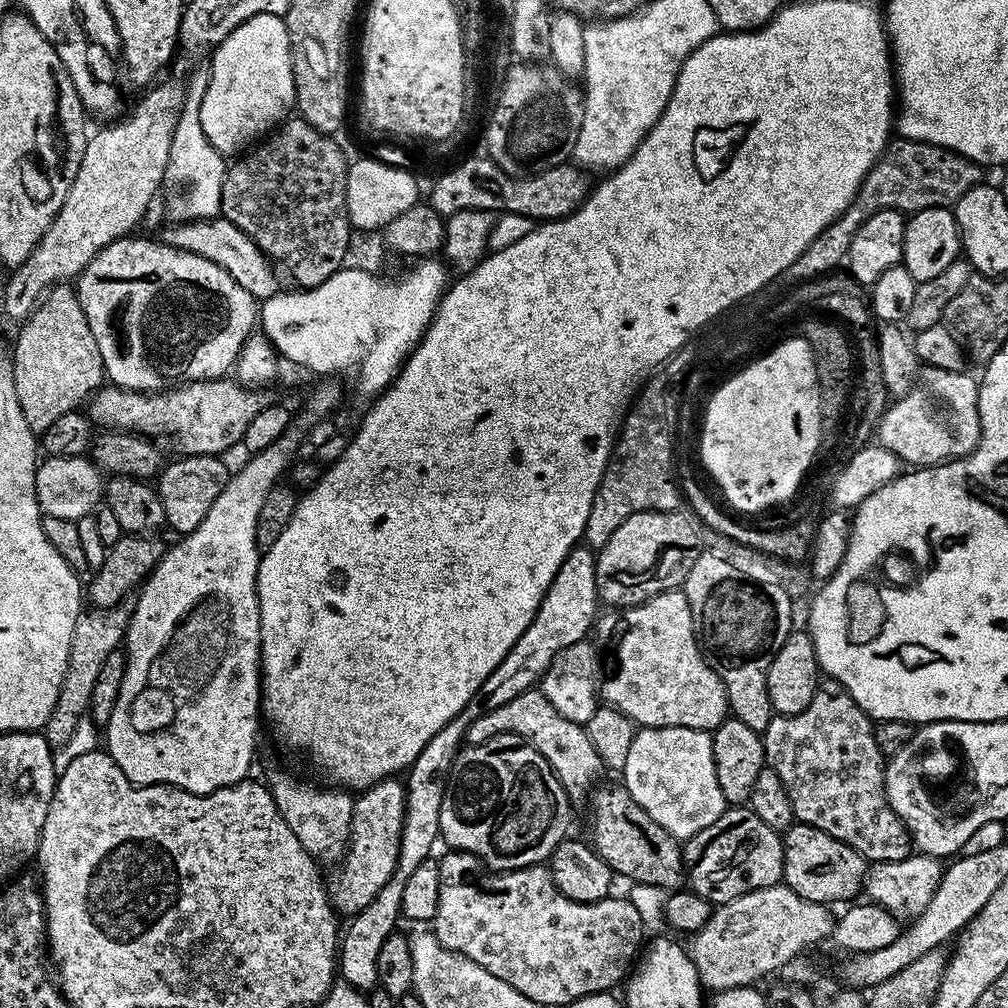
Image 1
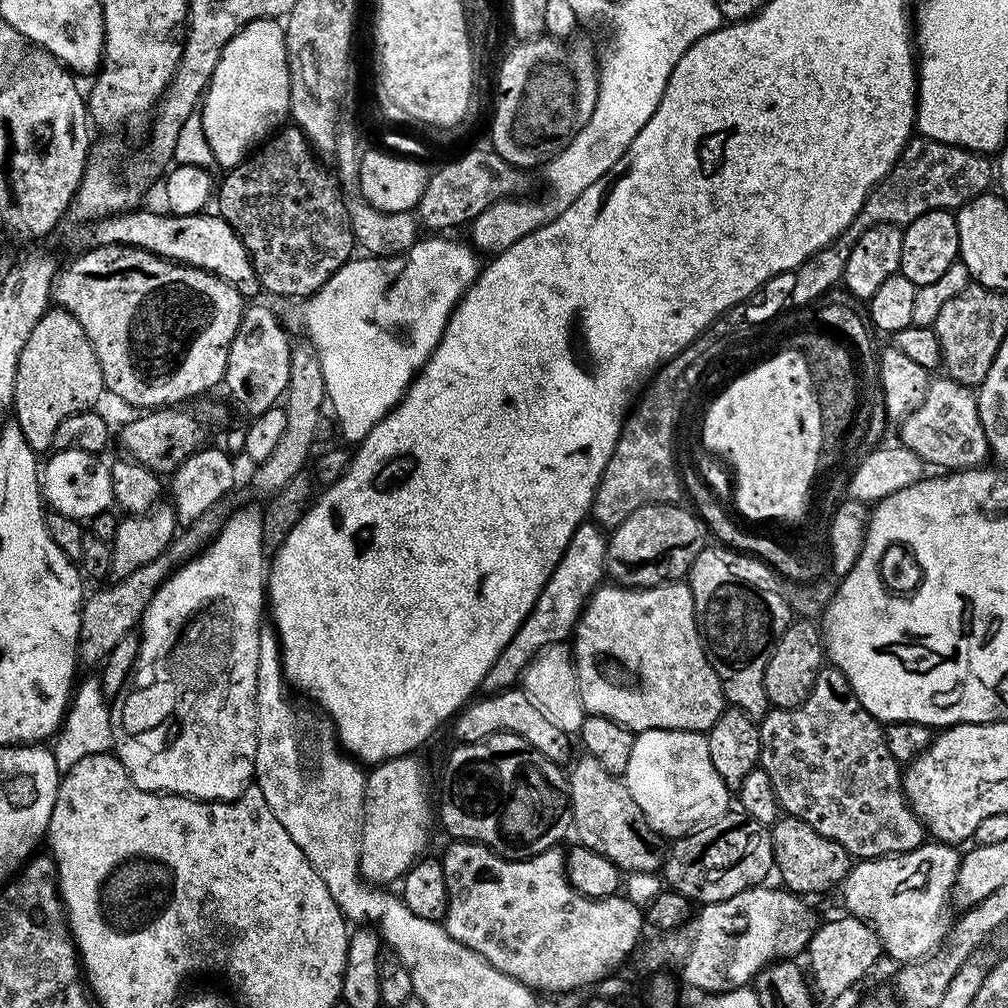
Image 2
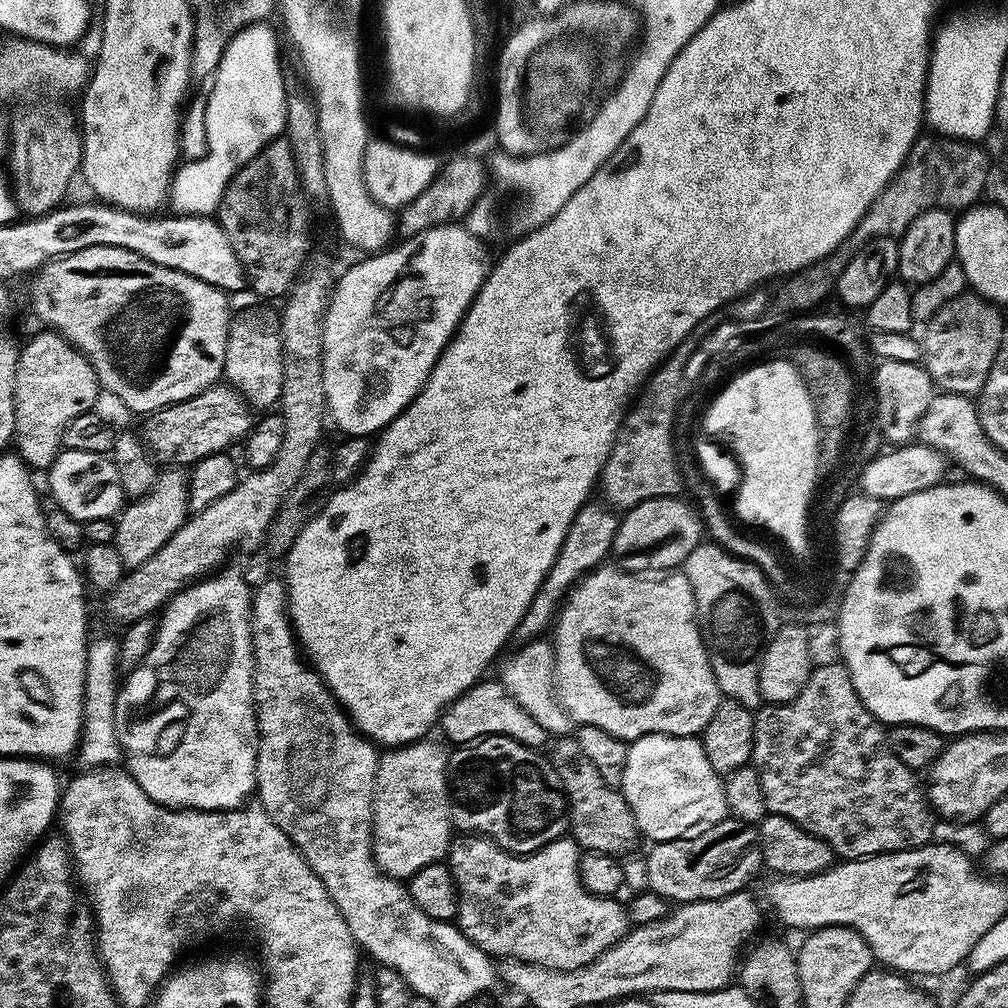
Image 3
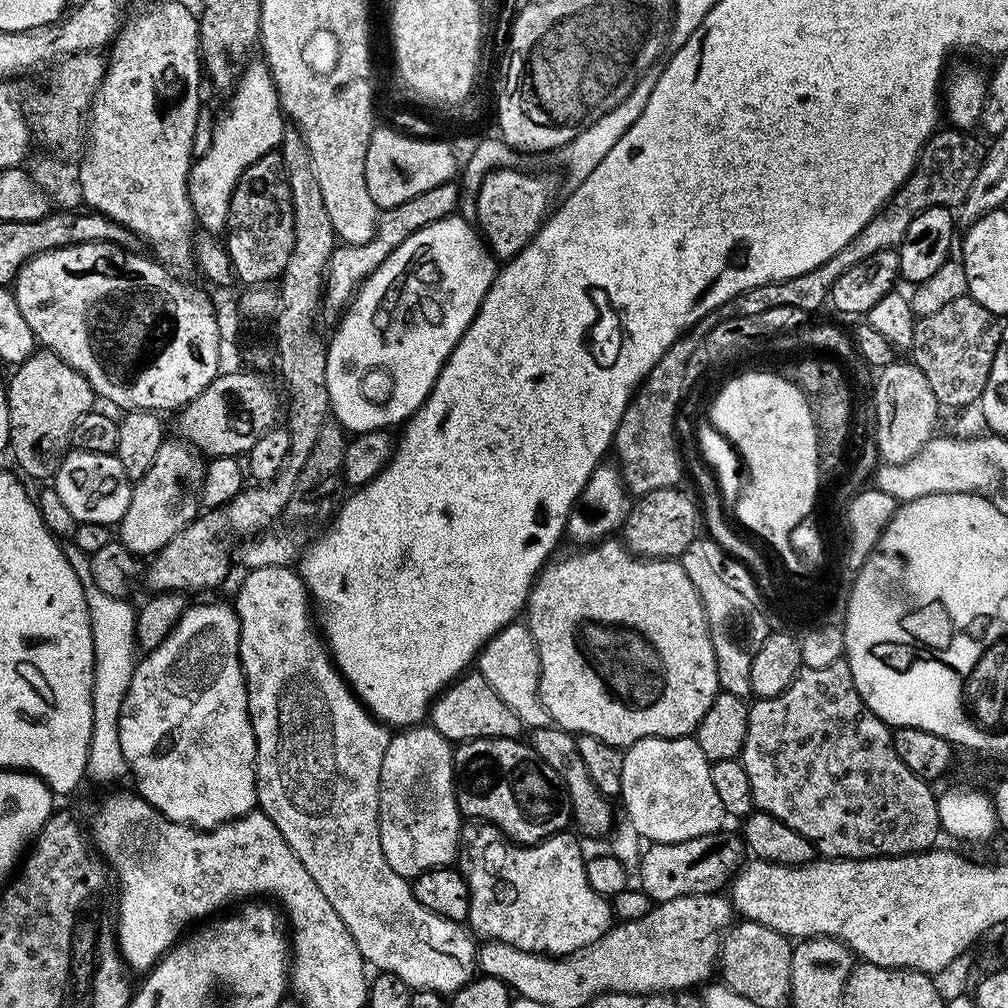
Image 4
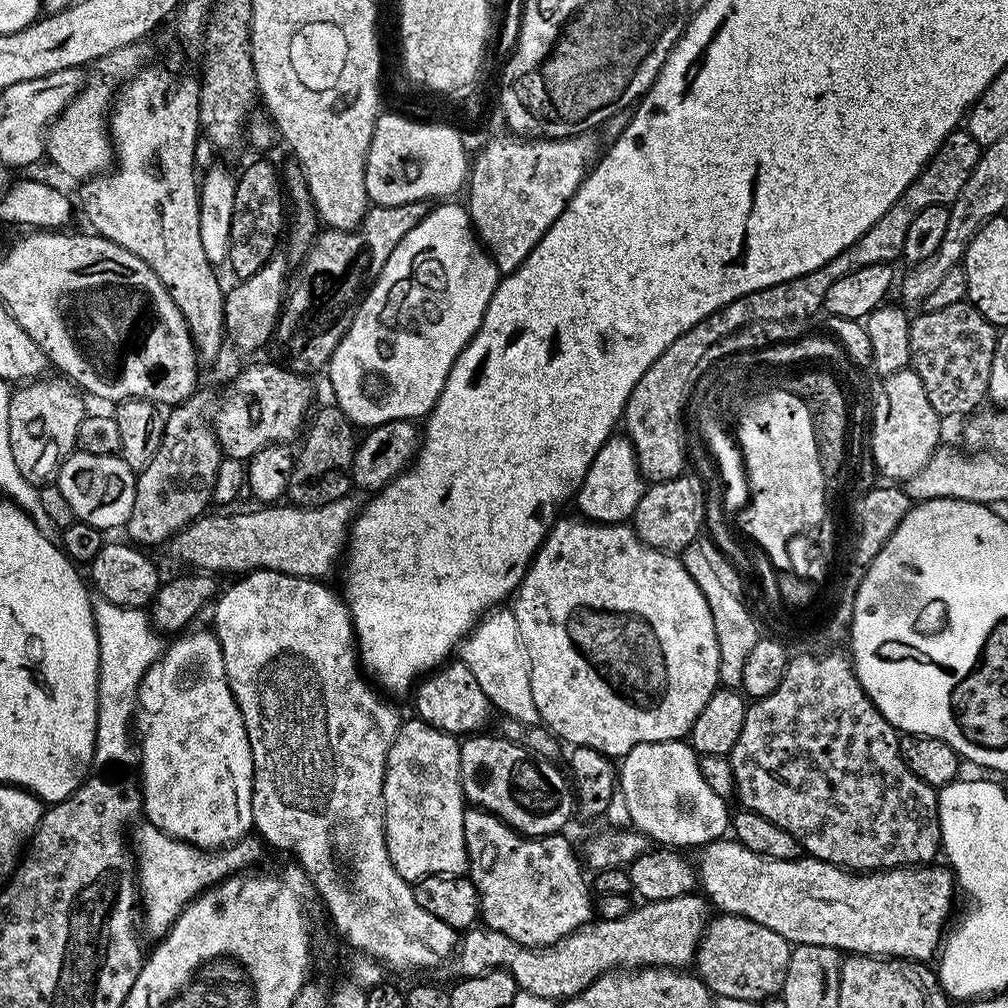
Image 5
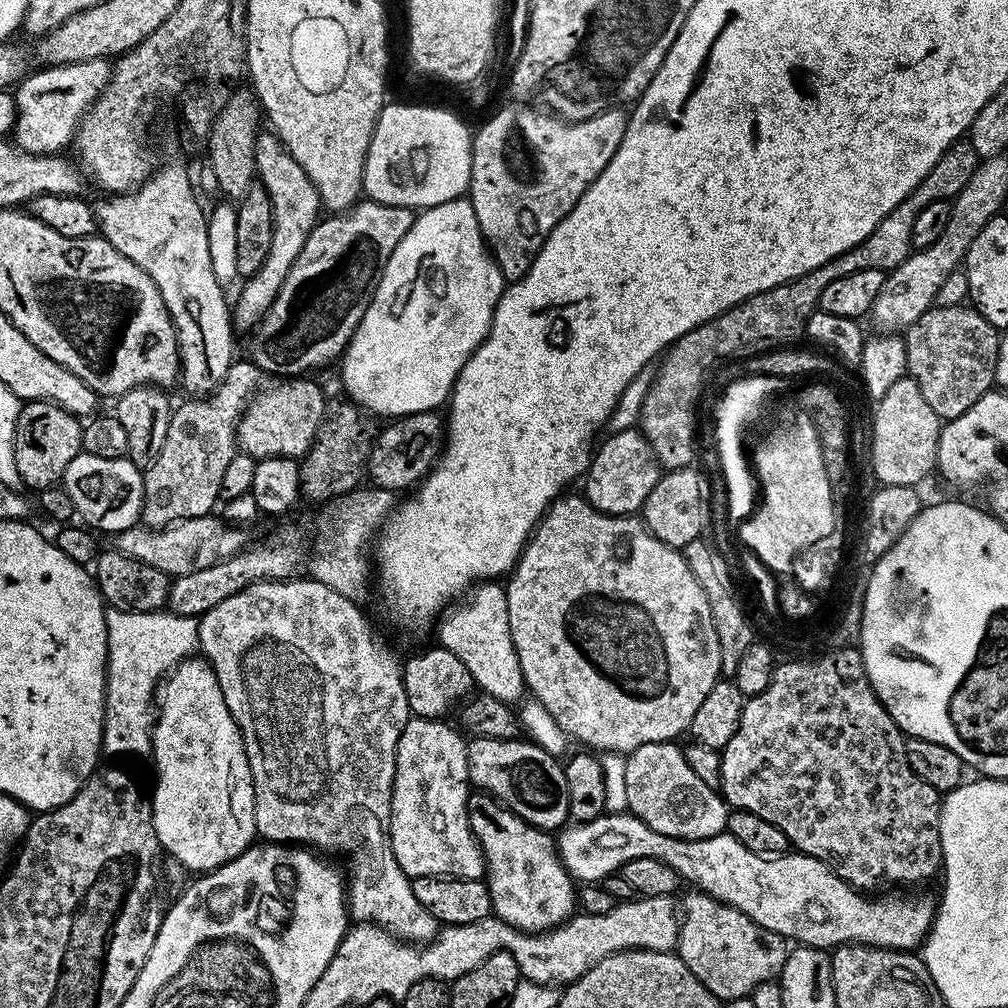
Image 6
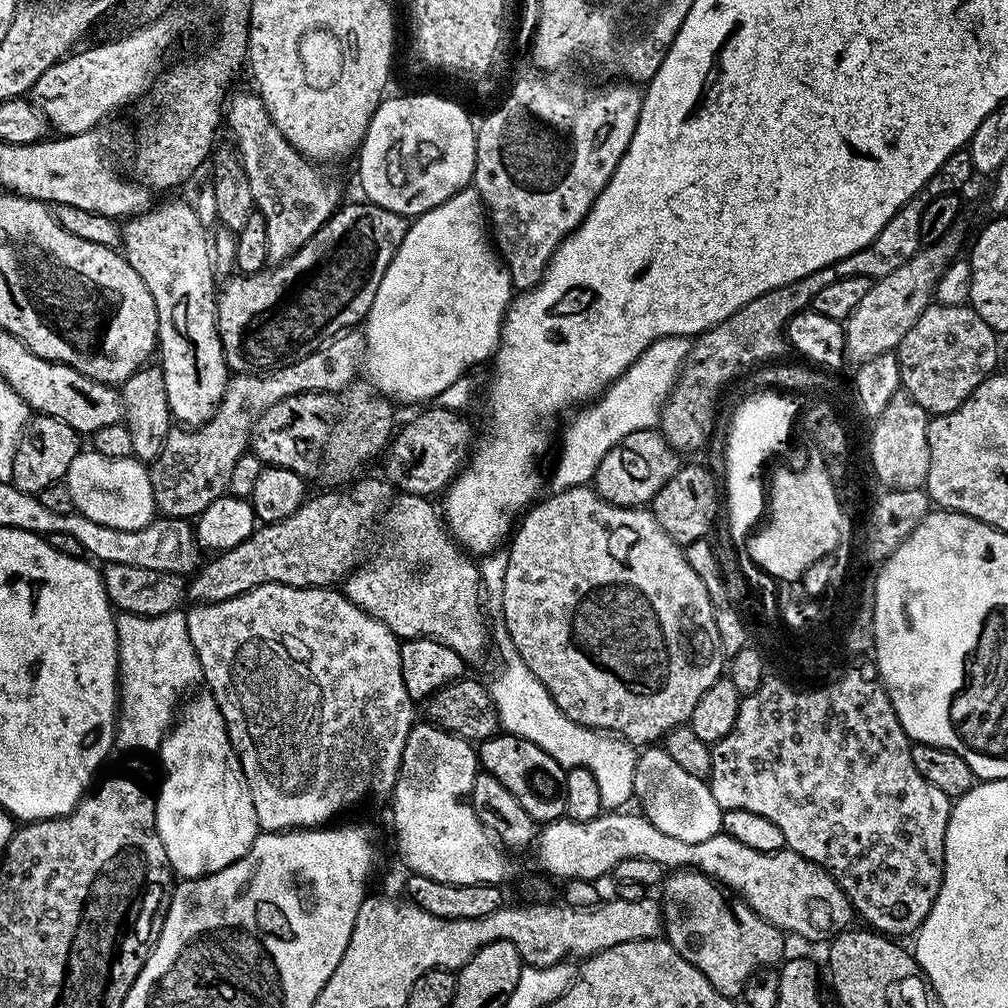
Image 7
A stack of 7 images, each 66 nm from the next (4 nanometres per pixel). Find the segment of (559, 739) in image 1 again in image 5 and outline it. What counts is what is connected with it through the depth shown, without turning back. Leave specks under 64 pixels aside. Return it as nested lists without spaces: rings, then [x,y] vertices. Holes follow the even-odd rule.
[[[456,658],[451,662],[425,675],[415,685],[416,696],[415,715],[427,724],[432,724],[438,730],[457,738],[467,737],[469,734],[479,733],[488,724],[488,719],[494,716],[492,703],[486,698],[482,686],[478,686],[478,678],[470,674],[470,670],[463,660]]]

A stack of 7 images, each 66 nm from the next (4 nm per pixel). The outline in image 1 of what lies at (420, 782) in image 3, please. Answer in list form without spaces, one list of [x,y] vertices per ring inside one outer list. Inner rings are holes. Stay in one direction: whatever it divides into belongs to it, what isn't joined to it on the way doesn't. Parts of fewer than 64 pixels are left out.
[[[389,778],[363,789],[355,797],[352,831],[347,849],[338,864],[340,873],[326,884],[328,898],[337,913],[345,912],[346,917],[354,917],[375,898],[394,874],[404,821],[404,787],[399,779]]]

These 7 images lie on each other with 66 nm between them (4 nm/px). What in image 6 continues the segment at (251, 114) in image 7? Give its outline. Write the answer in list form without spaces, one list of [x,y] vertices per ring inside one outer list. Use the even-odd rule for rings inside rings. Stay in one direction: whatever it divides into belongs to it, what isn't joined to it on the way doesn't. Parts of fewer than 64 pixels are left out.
[[[272,132],[259,133],[255,144],[255,164],[259,183],[268,192],[272,208],[272,225],[274,234],[271,238],[271,252],[266,256],[263,266],[253,276],[243,281],[243,288],[232,306],[233,325],[237,331],[251,331],[259,324],[266,310],[281,292],[282,283],[290,272],[291,266],[301,253],[306,238],[319,221],[322,210],[320,196],[309,176],[298,165],[296,159]]]

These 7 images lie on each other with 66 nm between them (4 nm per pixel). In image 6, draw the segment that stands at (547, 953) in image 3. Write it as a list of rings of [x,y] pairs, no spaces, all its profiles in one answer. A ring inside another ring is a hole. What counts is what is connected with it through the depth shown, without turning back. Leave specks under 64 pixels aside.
[[[473,791],[468,798],[470,830],[484,851],[486,883],[490,890],[490,902],[494,915],[502,922],[523,932],[547,932],[571,920],[578,908],[578,884],[560,860],[557,841],[551,831],[536,828],[530,822],[518,818],[504,804],[500,804],[486,792]]]

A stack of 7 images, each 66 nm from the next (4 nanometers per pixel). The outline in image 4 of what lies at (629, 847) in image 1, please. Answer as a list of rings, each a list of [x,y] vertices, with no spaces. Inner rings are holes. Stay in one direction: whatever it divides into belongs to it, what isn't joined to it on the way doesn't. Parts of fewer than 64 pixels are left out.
[[[549,724],[546,727],[533,728],[529,731],[529,747],[534,751],[560,778],[566,786],[568,800],[571,802],[572,817],[575,824],[588,836],[604,837],[611,833],[613,829],[616,813],[614,814],[607,797],[590,781],[590,776],[583,765],[582,756],[578,754],[576,739],[573,733],[569,733],[562,728]]]

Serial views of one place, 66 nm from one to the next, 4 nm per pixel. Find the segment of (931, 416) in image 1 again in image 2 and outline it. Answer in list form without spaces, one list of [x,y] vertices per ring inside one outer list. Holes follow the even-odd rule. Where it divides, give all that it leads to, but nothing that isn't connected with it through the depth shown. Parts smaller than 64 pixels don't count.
[[[947,378],[933,379],[928,385],[924,399],[917,409],[905,416],[899,425],[899,443],[914,450],[925,465],[937,464],[940,470],[963,470],[978,468],[989,459],[990,449],[980,411],[976,405],[977,393]]]

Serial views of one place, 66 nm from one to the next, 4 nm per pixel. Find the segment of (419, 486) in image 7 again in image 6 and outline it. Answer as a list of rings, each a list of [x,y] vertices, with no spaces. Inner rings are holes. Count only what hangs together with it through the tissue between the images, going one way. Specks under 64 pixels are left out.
[[[437,411],[416,412],[414,415],[401,417],[399,420],[391,421],[390,426],[384,427],[377,433],[372,443],[371,457],[368,459],[366,469],[369,483],[376,488],[386,489],[390,493],[397,493],[398,490],[411,489],[419,485],[435,467],[440,457],[441,450],[446,440],[446,426],[443,417]]]

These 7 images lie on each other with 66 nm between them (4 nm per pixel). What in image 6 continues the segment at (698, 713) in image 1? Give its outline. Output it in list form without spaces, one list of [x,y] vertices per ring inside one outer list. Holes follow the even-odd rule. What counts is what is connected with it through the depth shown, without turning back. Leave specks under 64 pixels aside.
[[[564,494],[553,500],[540,523],[533,528],[520,559],[516,561],[516,567],[510,573],[510,579],[507,581],[509,584],[506,584],[510,638],[518,654],[527,691],[532,692],[531,695],[542,706],[546,706],[554,722],[558,722],[560,729],[569,738],[573,741],[581,740],[584,743],[582,745],[589,749],[599,750],[604,754],[627,754],[638,746],[675,741],[680,738],[676,736],[682,735],[683,732],[685,735],[691,729],[698,706],[702,706],[706,694],[710,694],[710,690],[722,676],[720,643],[714,630],[714,618],[710,614],[710,602],[706,602],[706,594],[684,560],[683,551],[666,546],[666,542],[654,538],[652,531],[644,525],[643,519],[635,515],[611,516],[590,506],[590,502],[585,500],[583,495],[568,495]]]

